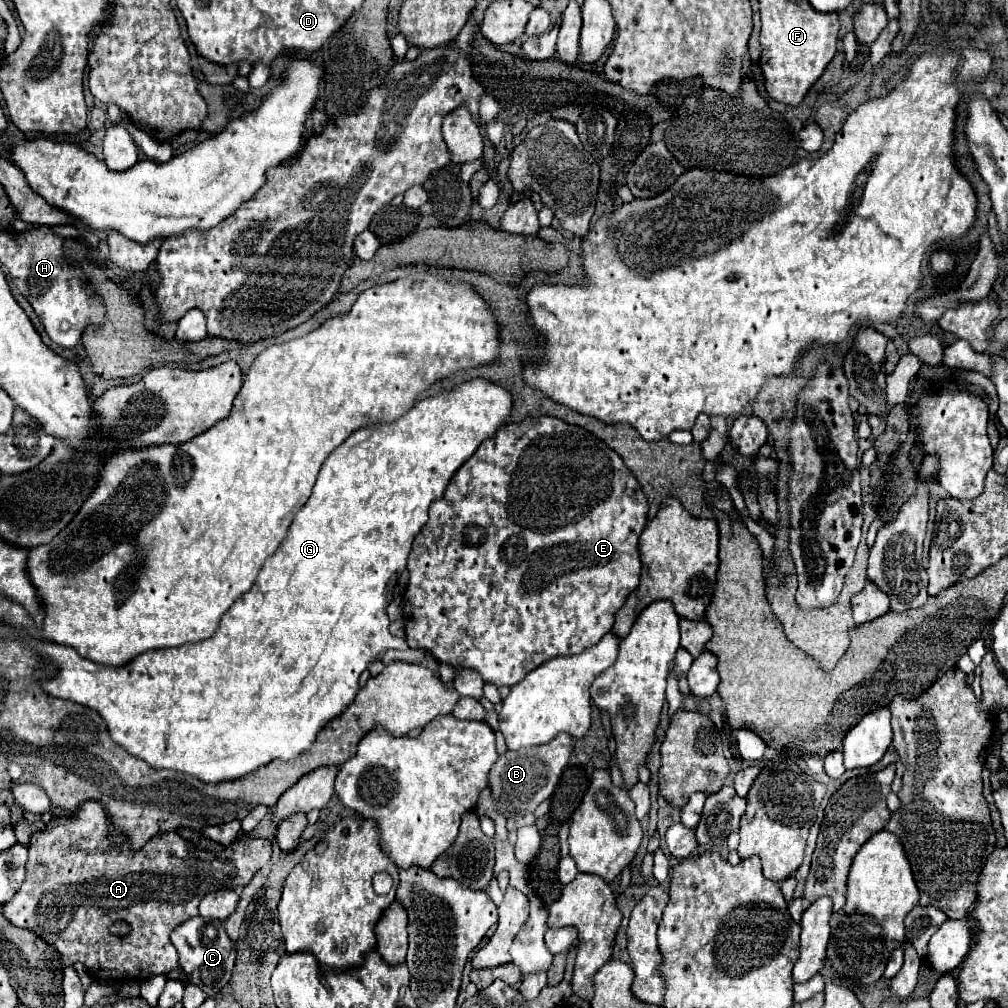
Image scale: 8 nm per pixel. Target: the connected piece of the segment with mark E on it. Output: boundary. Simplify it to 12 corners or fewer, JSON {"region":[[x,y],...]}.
{"region":[[507,424],[417,534],[405,636],[513,686],[593,648],[647,500]]}

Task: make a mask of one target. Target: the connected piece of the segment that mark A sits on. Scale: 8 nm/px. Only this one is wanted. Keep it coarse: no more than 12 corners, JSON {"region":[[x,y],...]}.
{"region":[[99,802],[29,840],[9,922],[97,980],[165,974],[271,842],[129,850]]}

